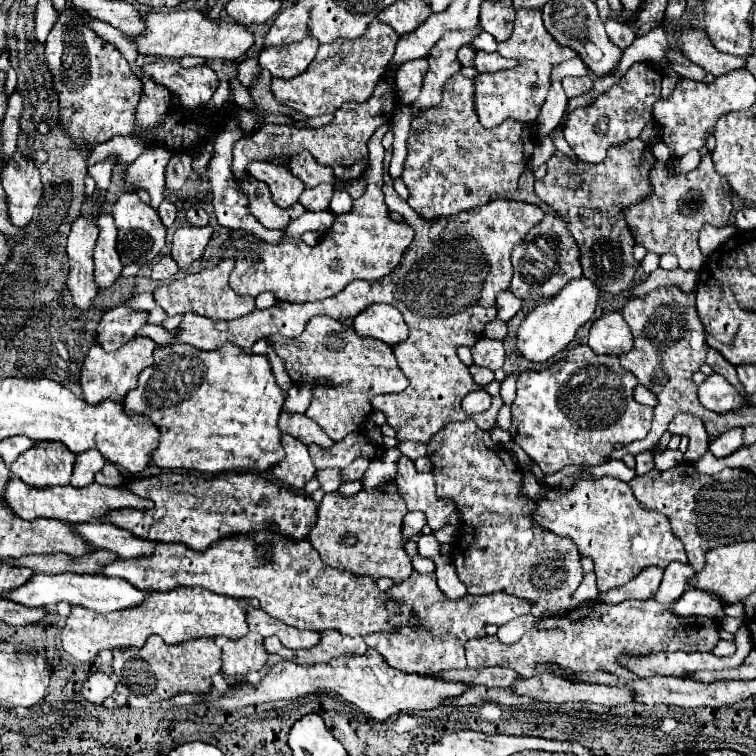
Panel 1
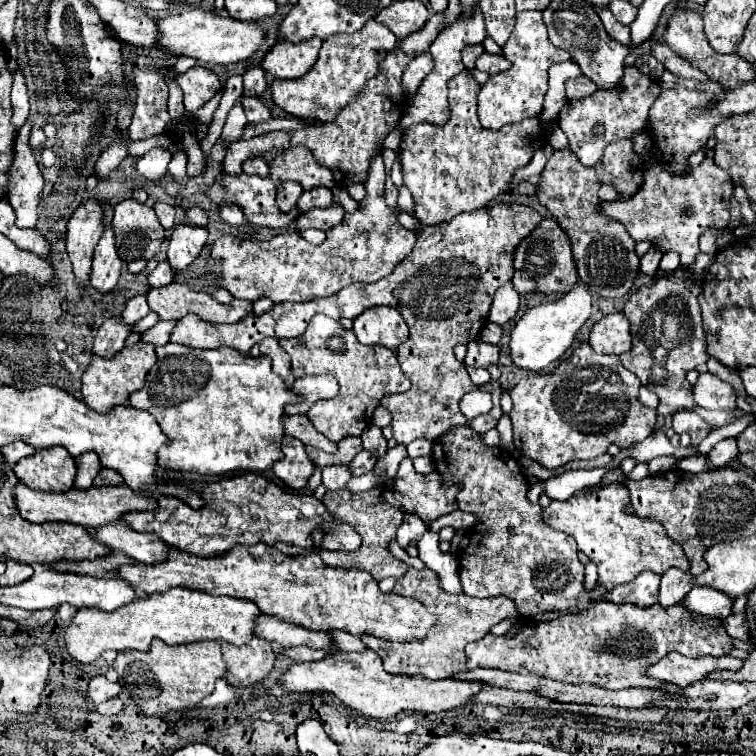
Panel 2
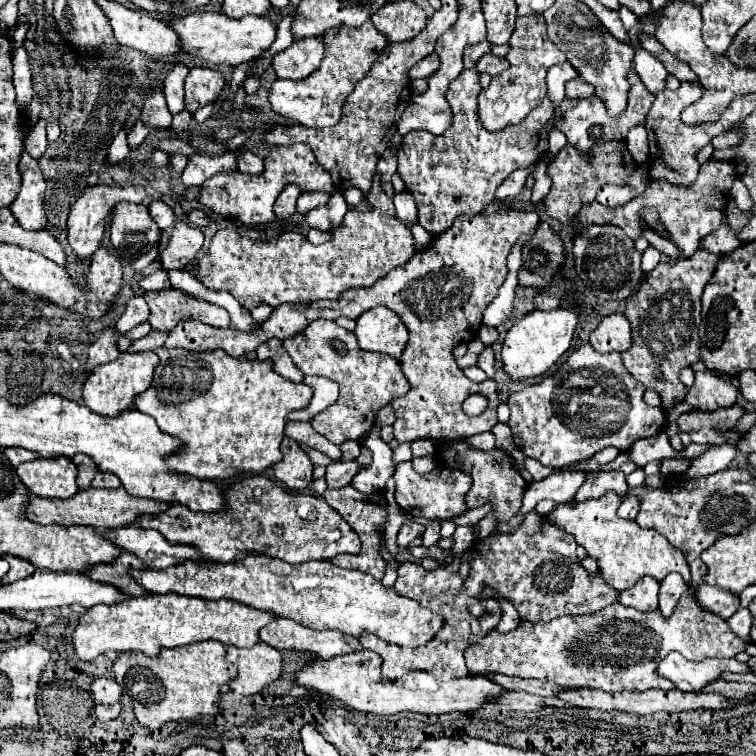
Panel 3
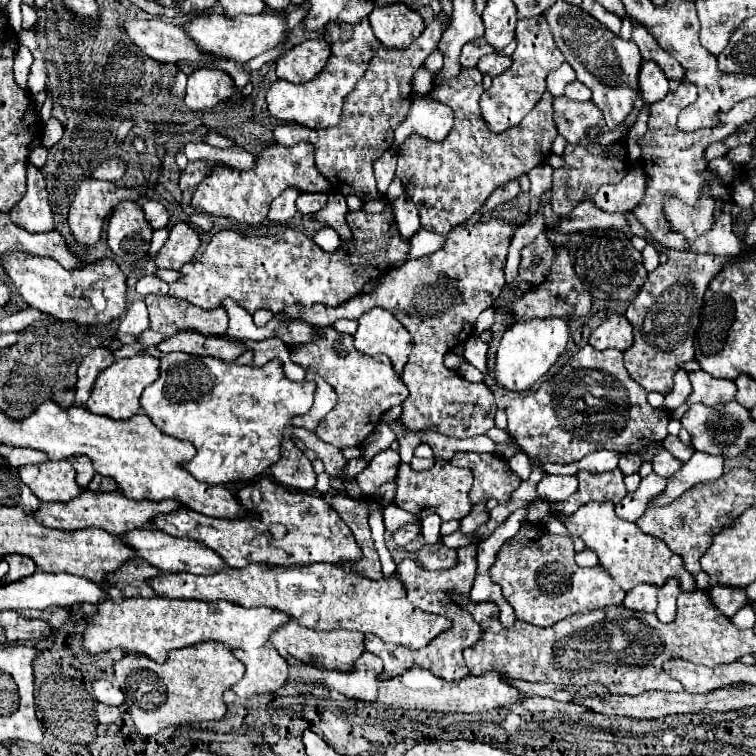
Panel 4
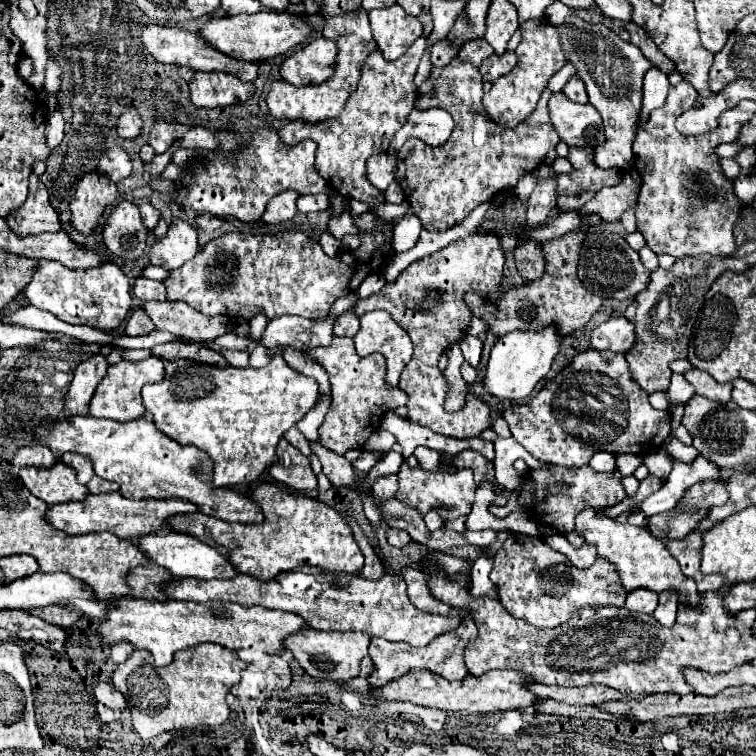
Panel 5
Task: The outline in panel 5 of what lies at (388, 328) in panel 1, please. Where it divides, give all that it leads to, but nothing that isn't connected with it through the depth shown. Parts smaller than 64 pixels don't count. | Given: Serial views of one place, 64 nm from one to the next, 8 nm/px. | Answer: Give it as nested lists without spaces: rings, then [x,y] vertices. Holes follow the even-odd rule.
[[[374,310],[360,316],[360,330],[353,337],[357,354],[365,357],[372,352],[386,356],[388,364],[388,382],[398,384],[398,378],[412,358],[412,340],[396,324],[388,312]]]

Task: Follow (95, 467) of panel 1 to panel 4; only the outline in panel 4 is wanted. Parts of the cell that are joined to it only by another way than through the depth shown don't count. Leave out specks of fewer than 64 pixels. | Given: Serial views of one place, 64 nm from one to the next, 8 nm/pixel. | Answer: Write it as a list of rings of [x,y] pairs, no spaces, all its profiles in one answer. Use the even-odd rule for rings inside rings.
[[[72,456],[70,458],[72,466],[76,468],[76,482],[80,488],[86,488],[94,476],[94,468],[92,468],[92,462],[88,460],[88,456]]]

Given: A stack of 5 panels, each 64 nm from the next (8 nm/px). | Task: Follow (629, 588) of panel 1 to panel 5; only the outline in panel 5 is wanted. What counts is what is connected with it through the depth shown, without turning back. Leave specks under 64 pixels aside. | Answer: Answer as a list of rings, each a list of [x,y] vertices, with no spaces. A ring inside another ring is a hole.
[[[636,588],[636,590],[628,592],[628,598],[626,598],[624,606],[628,610],[634,610],[634,612],[652,614],[658,606],[658,594],[652,592],[652,590],[646,590],[646,588]]]

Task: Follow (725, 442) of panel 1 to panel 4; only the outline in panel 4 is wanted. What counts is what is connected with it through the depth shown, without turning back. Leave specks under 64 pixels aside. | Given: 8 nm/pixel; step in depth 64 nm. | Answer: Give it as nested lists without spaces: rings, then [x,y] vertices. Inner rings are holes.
[[[694,452],[692,458],[678,470],[672,478],[668,478],[666,490],[656,498],[656,504],[668,504],[668,500],[678,498],[682,492],[692,488],[698,482],[706,480],[716,480],[722,476],[724,470],[724,456],[718,454],[708,454],[708,452]]]

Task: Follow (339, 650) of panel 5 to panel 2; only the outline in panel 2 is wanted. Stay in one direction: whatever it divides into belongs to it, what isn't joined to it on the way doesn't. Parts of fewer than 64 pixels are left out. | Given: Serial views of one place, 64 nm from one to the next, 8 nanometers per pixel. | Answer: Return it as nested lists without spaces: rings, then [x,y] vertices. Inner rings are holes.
[[[260,614],[254,620],[254,634],[264,640],[276,640],[282,648],[310,646],[310,648],[330,648],[330,636],[326,632],[312,632],[284,620],[276,620],[274,616]]]

